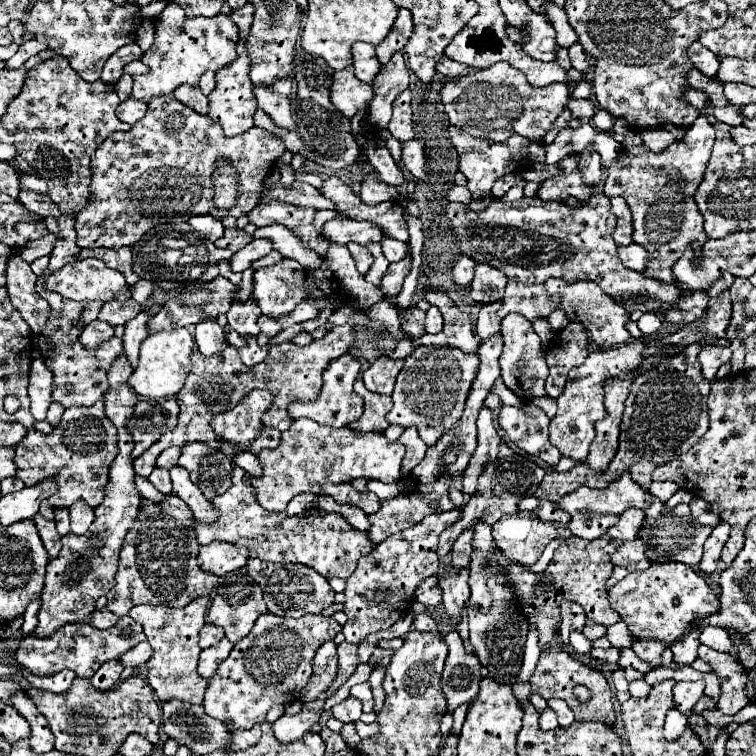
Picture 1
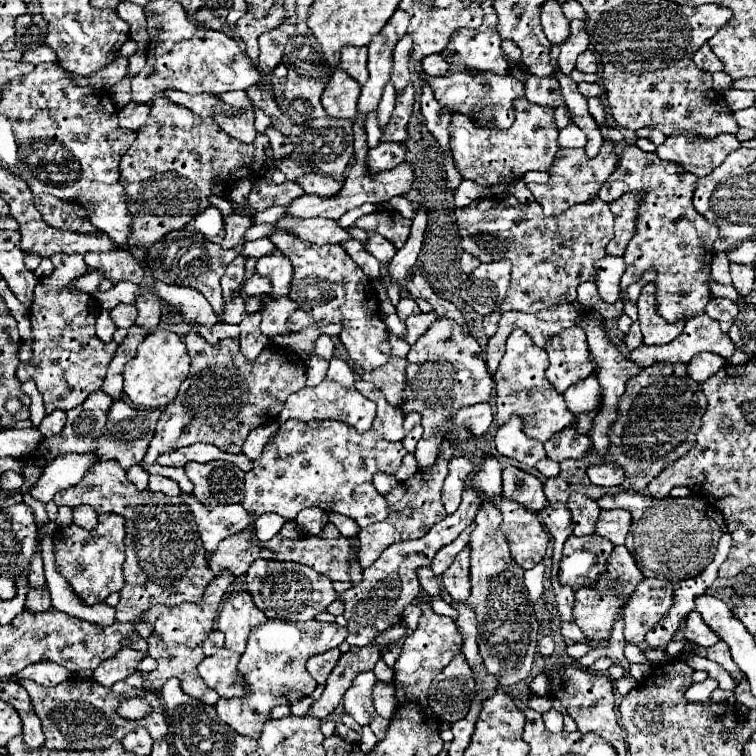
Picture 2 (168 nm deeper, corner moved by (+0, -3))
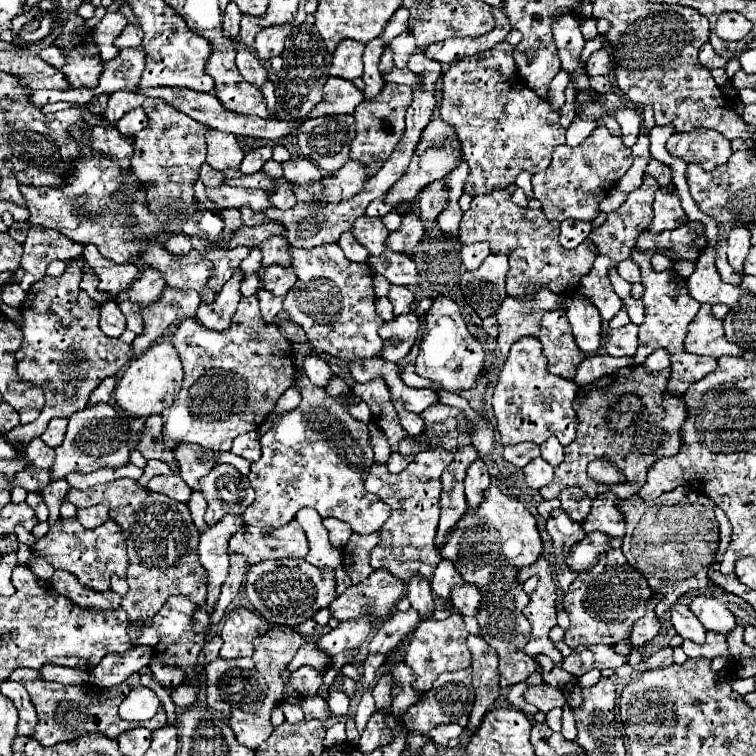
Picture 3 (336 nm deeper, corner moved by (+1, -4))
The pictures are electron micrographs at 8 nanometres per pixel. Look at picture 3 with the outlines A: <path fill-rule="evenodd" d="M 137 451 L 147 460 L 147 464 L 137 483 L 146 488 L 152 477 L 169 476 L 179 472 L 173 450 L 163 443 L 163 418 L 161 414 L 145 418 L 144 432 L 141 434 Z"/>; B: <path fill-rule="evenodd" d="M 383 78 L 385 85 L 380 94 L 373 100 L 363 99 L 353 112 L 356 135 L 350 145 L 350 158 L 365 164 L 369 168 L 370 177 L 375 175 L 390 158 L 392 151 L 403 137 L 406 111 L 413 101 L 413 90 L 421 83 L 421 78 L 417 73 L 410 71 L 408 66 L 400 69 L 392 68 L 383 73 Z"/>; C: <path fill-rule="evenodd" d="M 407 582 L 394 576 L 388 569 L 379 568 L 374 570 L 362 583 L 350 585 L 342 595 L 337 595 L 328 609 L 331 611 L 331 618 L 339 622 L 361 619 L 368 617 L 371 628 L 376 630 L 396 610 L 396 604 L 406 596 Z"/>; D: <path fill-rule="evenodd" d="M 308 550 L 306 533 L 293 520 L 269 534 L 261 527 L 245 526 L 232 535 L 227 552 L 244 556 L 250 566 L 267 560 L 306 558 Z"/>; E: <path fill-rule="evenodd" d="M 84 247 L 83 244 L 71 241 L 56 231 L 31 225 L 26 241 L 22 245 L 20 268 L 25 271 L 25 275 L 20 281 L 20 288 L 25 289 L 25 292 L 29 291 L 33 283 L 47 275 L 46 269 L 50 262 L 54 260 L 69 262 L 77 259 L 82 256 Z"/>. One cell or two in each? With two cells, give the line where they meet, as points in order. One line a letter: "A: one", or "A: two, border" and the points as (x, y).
A: two, border (147, 460), (163, 460), (176, 472)
B: two, border (385, 82), (402, 83), (413, 89)
C: one
D: one
E: one

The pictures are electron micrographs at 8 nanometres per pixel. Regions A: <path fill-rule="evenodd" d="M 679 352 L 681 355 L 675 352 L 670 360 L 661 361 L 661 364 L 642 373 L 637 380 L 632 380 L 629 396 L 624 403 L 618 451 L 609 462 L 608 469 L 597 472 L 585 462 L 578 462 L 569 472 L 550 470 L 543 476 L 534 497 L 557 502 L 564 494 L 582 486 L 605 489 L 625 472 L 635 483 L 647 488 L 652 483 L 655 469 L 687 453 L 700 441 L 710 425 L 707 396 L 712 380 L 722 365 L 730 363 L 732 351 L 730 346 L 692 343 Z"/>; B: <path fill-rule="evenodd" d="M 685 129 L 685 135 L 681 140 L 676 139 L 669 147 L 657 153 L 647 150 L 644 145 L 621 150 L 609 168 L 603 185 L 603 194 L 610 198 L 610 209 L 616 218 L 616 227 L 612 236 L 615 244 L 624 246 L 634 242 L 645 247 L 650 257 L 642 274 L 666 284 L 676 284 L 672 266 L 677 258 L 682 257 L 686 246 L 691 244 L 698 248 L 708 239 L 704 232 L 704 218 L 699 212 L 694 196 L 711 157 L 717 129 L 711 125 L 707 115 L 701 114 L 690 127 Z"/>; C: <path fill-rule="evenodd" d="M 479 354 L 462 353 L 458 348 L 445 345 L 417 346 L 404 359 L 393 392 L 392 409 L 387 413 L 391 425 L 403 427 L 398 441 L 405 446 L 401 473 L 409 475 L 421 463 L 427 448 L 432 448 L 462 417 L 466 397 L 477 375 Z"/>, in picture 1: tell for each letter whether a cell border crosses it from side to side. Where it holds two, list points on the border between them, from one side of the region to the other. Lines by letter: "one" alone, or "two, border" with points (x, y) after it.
A: two, border (703, 345), (697, 354), (697, 358), (702, 374), (711, 380)
B: two, border (610, 198), (619, 195), (628, 207), (631, 213), (631, 237), (633, 241)
C: two, border (404, 428), (408, 426), (413, 427), (427, 447)

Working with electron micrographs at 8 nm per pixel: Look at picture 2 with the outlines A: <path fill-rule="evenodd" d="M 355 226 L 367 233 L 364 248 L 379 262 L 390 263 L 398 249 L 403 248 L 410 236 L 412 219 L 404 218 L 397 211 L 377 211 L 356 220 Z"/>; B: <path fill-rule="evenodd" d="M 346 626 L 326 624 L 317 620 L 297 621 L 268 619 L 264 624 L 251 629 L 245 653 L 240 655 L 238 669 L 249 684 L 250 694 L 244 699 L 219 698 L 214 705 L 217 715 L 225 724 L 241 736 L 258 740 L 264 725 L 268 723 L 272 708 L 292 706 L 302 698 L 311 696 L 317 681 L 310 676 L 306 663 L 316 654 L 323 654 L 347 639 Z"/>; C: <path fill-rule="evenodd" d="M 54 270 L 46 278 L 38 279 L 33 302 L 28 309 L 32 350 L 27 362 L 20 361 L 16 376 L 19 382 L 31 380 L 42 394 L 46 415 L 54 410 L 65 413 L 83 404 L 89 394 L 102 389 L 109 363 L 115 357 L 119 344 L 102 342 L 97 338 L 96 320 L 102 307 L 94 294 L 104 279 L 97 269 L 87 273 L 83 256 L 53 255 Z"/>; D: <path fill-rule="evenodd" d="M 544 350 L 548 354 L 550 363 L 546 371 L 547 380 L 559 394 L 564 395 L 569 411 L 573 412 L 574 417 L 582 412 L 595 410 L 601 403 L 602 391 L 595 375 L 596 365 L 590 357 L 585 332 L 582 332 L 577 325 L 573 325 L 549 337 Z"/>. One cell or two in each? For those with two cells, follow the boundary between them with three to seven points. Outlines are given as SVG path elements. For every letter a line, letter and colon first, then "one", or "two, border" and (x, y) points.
A: two, border (368, 233), (371, 230), (377, 231), (397, 249)
B: one
C: two, border (86, 273), (77, 277), (69, 285), (92, 296)
D: two, border (594, 373), (591, 372), (573, 383), (564, 394)

